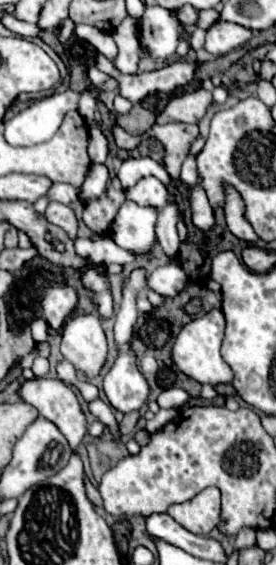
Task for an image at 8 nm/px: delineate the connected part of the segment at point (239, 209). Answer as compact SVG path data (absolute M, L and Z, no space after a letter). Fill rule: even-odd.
M228 182L222 184L224 188L224 200L226 200L226 224L228 224L228 230L240 238L240 240L248 240L253 242L258 240L259 237L254 234L254 228L250 226L248 218L246 218L246 204L244 204L244 198L240 196L240 192L230 186ZM248 234L254 234L254 238L248 238Z

